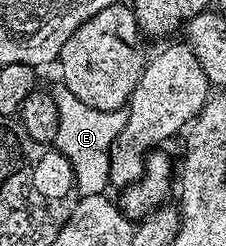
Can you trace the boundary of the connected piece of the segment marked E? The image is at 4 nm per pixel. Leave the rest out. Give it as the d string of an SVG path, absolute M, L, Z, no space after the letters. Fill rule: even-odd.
M61 88L54 95L57 102L59 129L54 147L69 161L75 175L75 191L79 196L104 195L111 184L109 166L111 150L115 140L127 121L124 109L117 111L101 111L81 102L71 91ZM59 91L59 92L58 92Z

